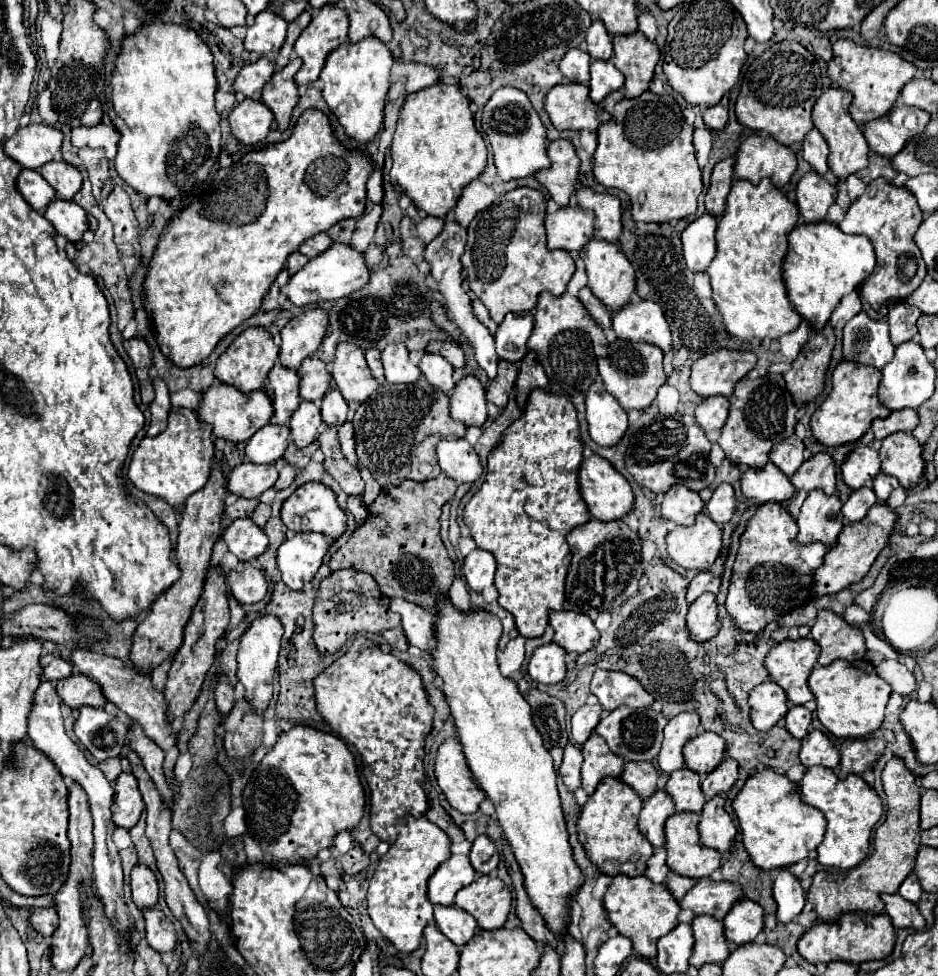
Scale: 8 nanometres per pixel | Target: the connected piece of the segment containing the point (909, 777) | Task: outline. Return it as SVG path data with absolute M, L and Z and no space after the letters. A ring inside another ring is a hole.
M892 758L884 772L882 782L886 790L886 820L878 826L874 834L874 852L856 868L846 872L820 870L814 874L814 884L808 890L808 900L814 904L814 912L820 920L836 920L836 916L846 910L862 912L882 912L880 894L894 894L902 880L914 870L914 860L920 846L920 786L916 786L916 776L906 768L902 758Z

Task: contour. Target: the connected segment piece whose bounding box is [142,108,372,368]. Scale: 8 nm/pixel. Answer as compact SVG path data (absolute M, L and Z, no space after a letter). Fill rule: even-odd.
M316 108L306 110L298 118L292 136L286 142L252 150L230 168L220 168L212 178L212 192L200 202L184 206L170 218L160 234L154 256L148 262L142 298L144 310L152 318L162 354L178 368L200 364L228 332L258 312L270 284L302 242L332 228L344 218L358 218L364 212L366 182L370 174L372 162L360 152L344 150L338 144L326 114Z

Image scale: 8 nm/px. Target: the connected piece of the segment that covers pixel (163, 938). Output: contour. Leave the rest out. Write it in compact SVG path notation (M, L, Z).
M152 908L144 910L146 918L146 942L160 954L172 952L176 944L176 934L172 922L164 916L164 912Z

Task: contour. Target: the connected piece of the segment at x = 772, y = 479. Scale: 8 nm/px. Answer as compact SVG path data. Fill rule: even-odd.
M768 462L764 468L748 468L742 474L742 494L756 500L758 504L766 504L792 498L796 488L776 464Z

